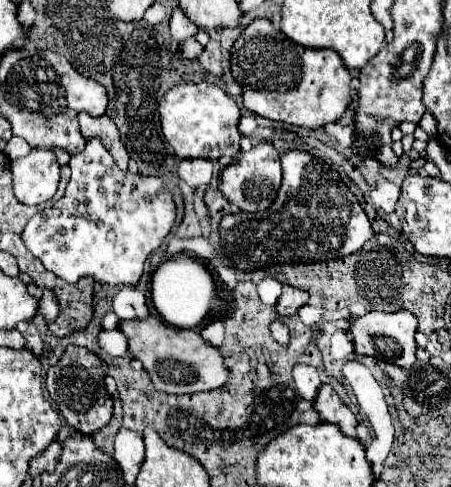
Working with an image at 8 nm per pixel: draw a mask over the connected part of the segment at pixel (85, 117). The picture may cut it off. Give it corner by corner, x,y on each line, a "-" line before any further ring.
85,112
79,114
77,120
79,120
79,130
81,130
83,138
99,138
103,142
103,146
107,146
107,150
115,158
115,164
121,170
127,170
129,154
127,154
121,138
119,138
119,132
117,132
117,126
113,124
113,120
107,116
93,118

